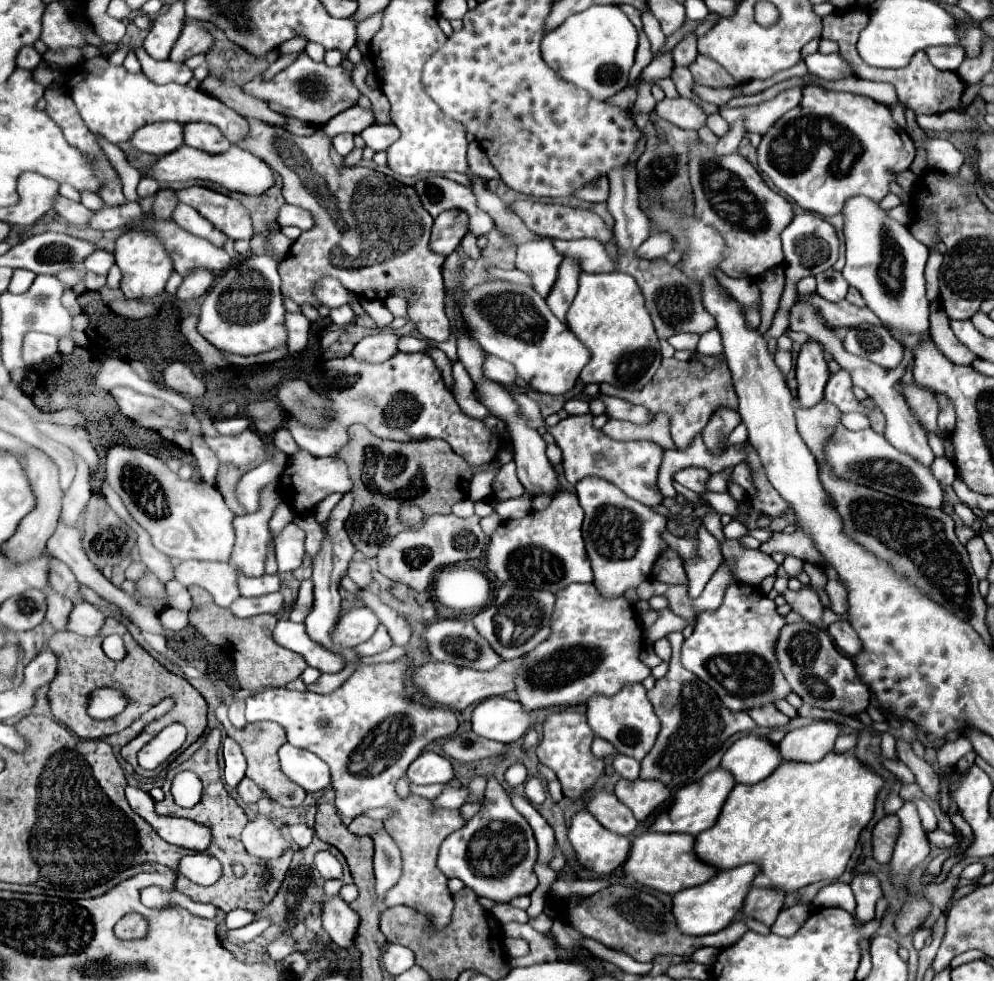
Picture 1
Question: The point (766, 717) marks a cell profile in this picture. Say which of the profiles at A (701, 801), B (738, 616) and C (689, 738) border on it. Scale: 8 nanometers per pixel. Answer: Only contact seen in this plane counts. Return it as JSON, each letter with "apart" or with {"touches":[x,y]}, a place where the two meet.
{"A":"apart","B":{"touches":[761,706]},"C":{"touches":[752,718]}}

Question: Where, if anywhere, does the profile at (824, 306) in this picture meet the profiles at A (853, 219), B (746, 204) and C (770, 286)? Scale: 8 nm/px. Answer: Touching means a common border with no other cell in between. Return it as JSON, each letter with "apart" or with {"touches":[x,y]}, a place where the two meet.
{"A":{"touches":[875,314]},"B":"apart","C":"apart"}

